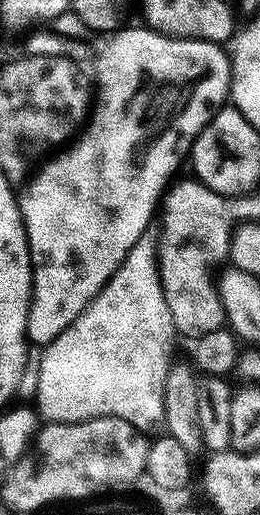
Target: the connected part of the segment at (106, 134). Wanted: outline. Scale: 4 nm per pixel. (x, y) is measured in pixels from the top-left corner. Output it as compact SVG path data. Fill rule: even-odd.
M123 28L107 38L111 39L100 52L99 63L95 66L94 85L97 89L93 94L89 121L70 145L48 157L34 171L33 177L22 187L23 194L21 190L18 195L19 211L31 249L28 327L62 328L81 316L83 309L98 296L99 289L123 263L129 248L133 248L147 227L152 225L151 213L154 210L156 213L169 183L176 177L175 169L182 162L184 165L195 137L228 101L231 59L220 43L173 38L157 30L142 29Z

